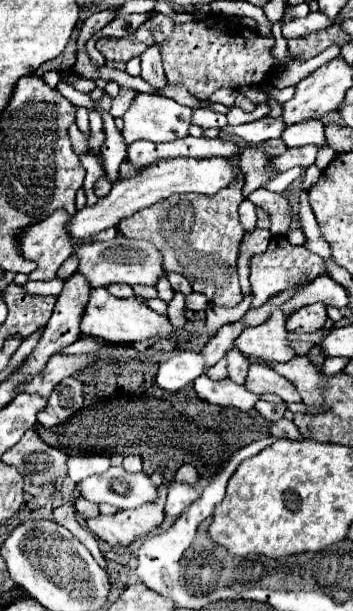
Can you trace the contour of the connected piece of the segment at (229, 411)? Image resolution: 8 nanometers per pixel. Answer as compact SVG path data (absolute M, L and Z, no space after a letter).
M152 385L140 397L130 395L128 399L106 407L80 409L72 419L52 429L40 425L34 425L34 429L48 445L66 455L140 455L148 473L154 473L160 465L164 465L164 479L172 479L184 463L194 465L200 475L210 477L214 475L214 469L228 461L240 447L268 437L268 421L260 417L260 413L254 409L244 413L236 407L204 403L204 399L194 395L192 385L178 391L166 391Z

